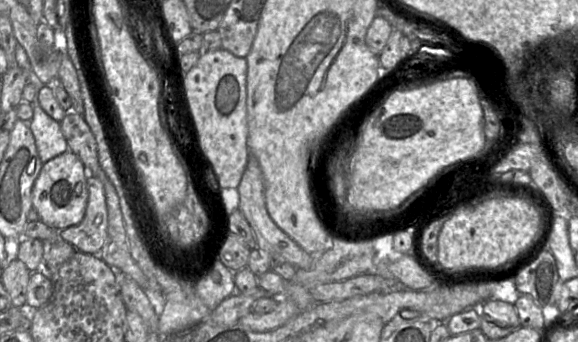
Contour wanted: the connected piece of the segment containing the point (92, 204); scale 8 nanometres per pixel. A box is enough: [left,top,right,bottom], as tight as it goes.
[59,174,108,254]

